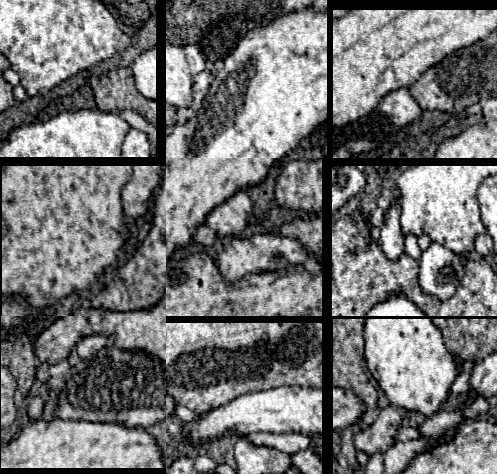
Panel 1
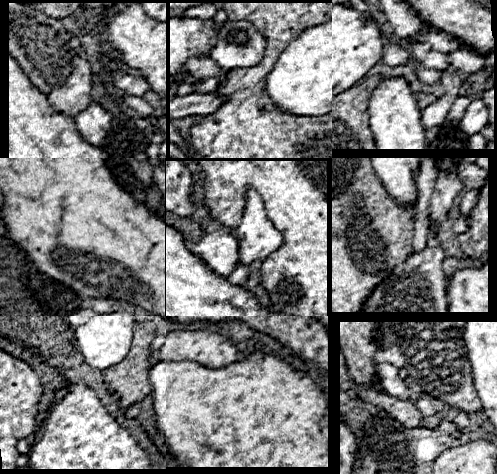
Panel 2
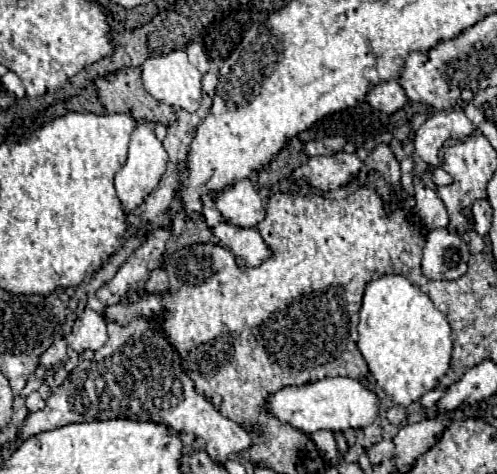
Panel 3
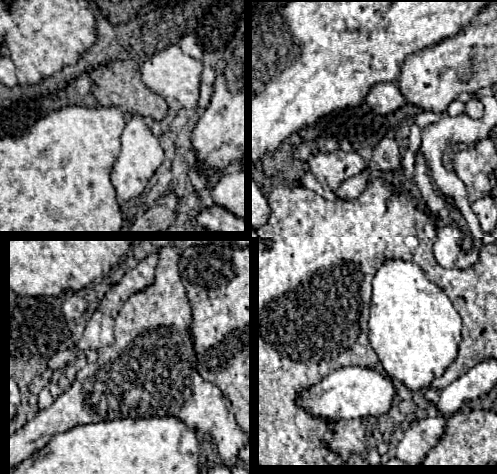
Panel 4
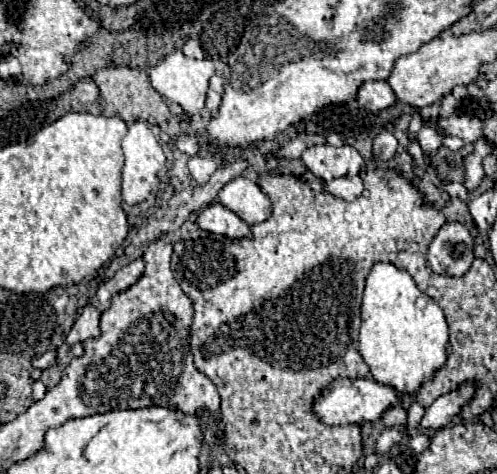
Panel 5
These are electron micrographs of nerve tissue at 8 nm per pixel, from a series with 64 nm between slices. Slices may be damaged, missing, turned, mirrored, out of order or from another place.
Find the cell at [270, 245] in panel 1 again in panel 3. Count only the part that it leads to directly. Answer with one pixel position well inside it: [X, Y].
[250, 250]

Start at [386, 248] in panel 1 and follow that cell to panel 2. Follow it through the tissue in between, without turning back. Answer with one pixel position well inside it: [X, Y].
[203, 103]

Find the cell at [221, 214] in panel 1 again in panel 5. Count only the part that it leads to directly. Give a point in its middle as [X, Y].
[242, 195]

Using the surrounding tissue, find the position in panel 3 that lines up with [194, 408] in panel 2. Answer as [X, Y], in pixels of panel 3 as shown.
[82, 155]

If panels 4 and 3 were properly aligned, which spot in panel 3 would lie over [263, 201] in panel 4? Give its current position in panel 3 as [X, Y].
[260, 199]

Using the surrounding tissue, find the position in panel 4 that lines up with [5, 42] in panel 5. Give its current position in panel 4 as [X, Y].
[0, 36]

